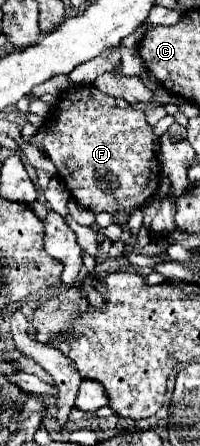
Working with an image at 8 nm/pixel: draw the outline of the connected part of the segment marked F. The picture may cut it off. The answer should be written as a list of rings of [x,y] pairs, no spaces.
[[[94,85],[62,95],[54,111],[54,125],[40,127],[38,135],[32,139],[32,145],[40,147],[52,159],[72,197],[94,215],[102,211],[110,215],[126,211],[126,221],[120,221],[120,225],[126,225],[130,215],[156,193],[156,153],[152,145],[152,127],[148,125],[144,111],[132,109],[120,97],[104,95]]]

